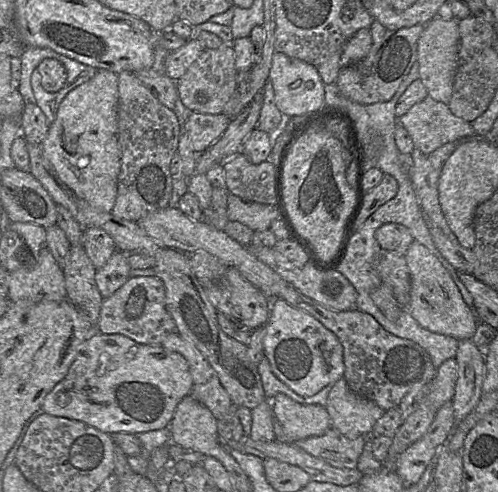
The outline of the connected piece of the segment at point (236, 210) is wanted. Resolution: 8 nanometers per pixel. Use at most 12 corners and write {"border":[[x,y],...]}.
{"border":[[229,193],[226,214],[254,232],[282,217],[275,205]]}

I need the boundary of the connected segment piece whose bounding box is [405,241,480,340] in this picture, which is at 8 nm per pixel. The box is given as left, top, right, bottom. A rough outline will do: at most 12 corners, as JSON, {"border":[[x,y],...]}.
{"border":[[405,254],[409,313],[420,326],[471,340],[479,319],[440,260]]}

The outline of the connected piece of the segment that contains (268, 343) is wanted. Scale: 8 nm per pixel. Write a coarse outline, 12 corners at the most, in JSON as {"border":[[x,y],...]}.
{"border":[[272,299],[272,372],[311,397],[343,378],[343,346],[316,318]]}

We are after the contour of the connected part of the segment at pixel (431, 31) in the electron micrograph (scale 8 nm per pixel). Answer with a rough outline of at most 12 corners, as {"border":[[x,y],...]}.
{"border":[[456,19],[425,24],[417,44],[428,96],[449,103],[459,50]]}

